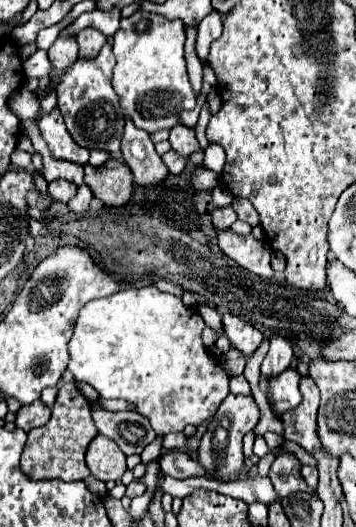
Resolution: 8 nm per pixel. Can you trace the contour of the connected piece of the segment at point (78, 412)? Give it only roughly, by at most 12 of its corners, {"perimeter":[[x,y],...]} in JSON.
{"perimeter":[[64,383],[46,425],[28,433],[20,469],[32,479],[90,475],[98,435],[90,401]]}

